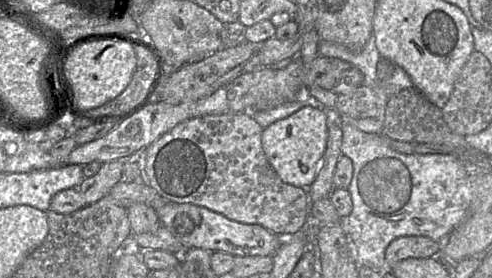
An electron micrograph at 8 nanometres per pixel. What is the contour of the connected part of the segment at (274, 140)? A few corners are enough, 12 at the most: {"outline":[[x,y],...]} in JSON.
{"outline":[[305,106],[262,131],[282,182],[308,189],[327,143],[326,115]]}

